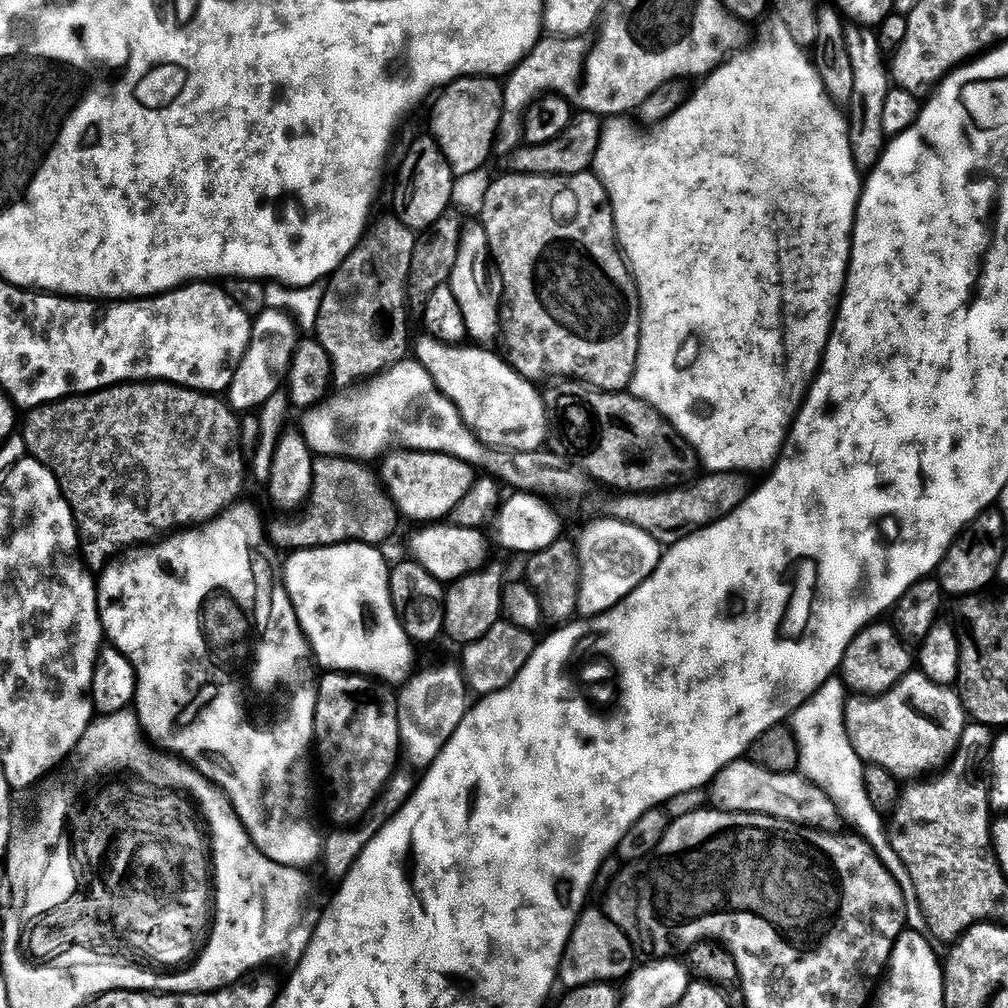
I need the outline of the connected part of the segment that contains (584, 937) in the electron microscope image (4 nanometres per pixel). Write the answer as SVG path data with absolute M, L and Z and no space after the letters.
M585 907L577 915L560 963L558 980L568 990L591 984L612 984L616 980L627 981L638 964L638 953L630 938L609 918L603 907L592 907Z

